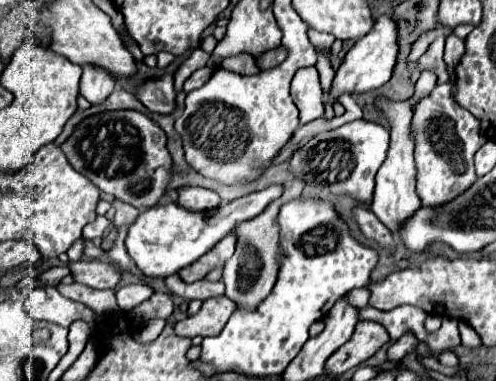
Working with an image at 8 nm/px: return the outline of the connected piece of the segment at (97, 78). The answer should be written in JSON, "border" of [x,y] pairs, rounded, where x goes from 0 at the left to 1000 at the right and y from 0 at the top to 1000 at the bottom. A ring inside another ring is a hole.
{"border":[[[185,165],[165,171],[165,207],[161,207],[161,244],[181,265],[181,270],[202,270],[210,265],[226,234],[234,228],[234,207],[218,181],[194,176]]]}

